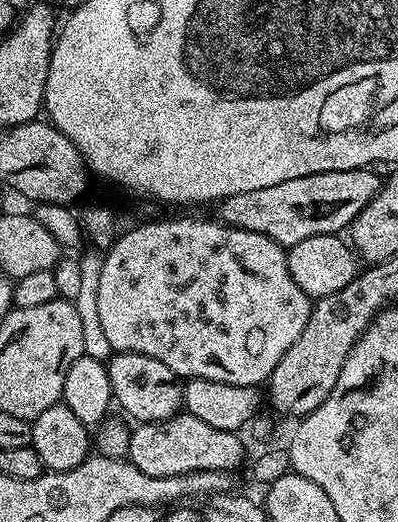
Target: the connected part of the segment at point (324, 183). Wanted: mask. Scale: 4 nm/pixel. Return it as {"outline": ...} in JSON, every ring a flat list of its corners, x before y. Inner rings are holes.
{"outline":[[373,169,324,171,295,177,267,189,251,189,251,193,235,193,235,197,227,197,220,204,220,218,228,227,263,233,263,237,271,237,271,241,288,249,299,245,299,241,307,241,307,237,344,232,377,196,382,182,382,176,377,176]]}

